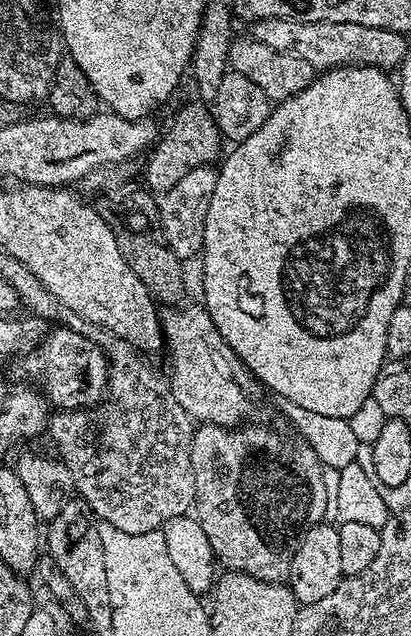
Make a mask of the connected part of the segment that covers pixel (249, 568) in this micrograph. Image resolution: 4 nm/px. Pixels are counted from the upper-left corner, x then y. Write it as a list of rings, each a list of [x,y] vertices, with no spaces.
[[[202,423],[193,432],[191,441],[191,469],[195,469],[195,518],[201,523],[203,532],[207,535],[214,551],[216,562],[225,571],[238,571],[244,575],[255,577],[259,581],[268,583],[285,583],[289,577],[289,566],[291,557],[295,557],[295,549],[299,549],[301,539],[307,533],[309,527],[325,519],[325,511],[331,506],[328,503],[327,492],[323,485],[324,467],[316,456],[316,453],[304,441],[292,443],[289,439],[284,439],[277,431],[272,431],[269,427],[249,427],[253,425],[242,425],[239,427],[220,427],[214,423]]]

